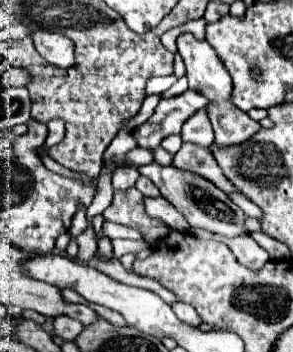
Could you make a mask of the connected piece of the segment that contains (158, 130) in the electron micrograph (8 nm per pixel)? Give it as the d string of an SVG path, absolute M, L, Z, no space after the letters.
M187 88L183 94L173 98L163 98L153 116L135 128L135 140L141 148L157 148L169 134L181 134L183 122L197 110L207 106L207 98L197 94L197 90Z

